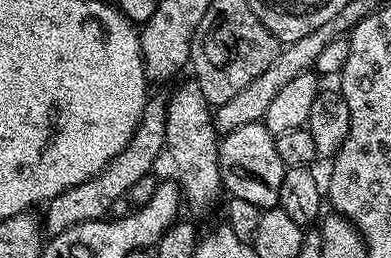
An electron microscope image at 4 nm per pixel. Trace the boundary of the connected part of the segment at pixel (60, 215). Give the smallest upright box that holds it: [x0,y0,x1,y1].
[41,99,167,237]

